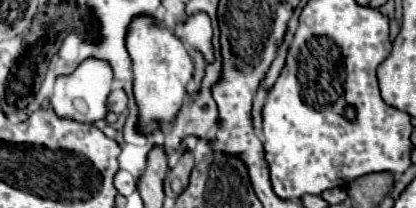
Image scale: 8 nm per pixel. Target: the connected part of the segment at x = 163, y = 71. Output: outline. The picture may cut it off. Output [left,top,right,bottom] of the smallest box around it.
[126,18,194,136]

